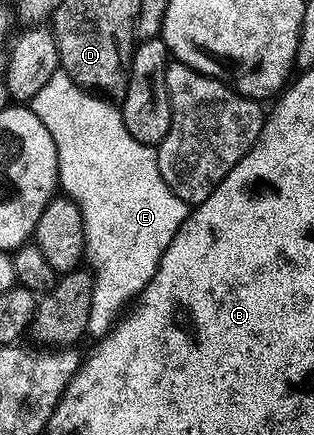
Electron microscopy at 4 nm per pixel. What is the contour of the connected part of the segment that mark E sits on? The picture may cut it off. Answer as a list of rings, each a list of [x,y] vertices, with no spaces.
[[[61,71],[53,75],[50,83],[34,95],[30,108],[38,119],[42,119],[42,127],[50,131],[50,139],[54,139],[60,176],[58,185],[63,196],[71,199],[82,211],[84,247],[90,254],[90,261],[92,257],[91,268],[94,270],[94,299],[90,303],[87,336],[92,339],[106,337],[121,320],[120,312],[128,304],[131,306],[144,292],[150,279],[154,279],[162,255],[166,247],[170,247],[170,239],[174,239],[178,227],[182,227],[188,218],[190,206],[187,201],[178,199],[162,179],[156,149],[138,143],[138,139],[126,131],[123,112],[111,100],[73,83],[67,73]]]

